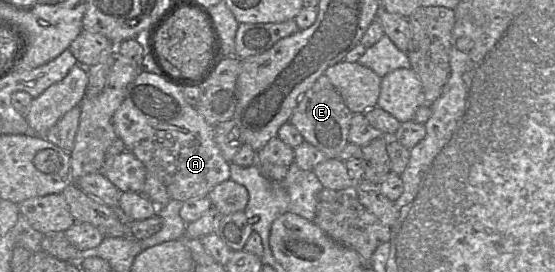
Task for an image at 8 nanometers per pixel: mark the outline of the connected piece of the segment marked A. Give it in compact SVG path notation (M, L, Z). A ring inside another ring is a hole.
M139 71L127 88L125 98L112 118L118 138L122 139L126 151L135 155L147 171L156 175L165 185L171 199L185 202L206 197L215 186L230 179L230 162L221 154L214 140L214 127L209 125L197 109L188 104L182 88L158 74Z

